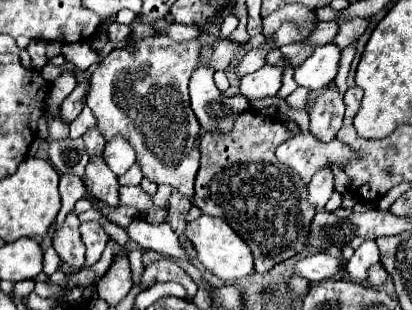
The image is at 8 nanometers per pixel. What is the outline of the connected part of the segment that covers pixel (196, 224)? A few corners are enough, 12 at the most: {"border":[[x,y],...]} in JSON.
{"border":[[200,215],[184,235],[218,279],[252,273],[248,245],[220,217]]}

